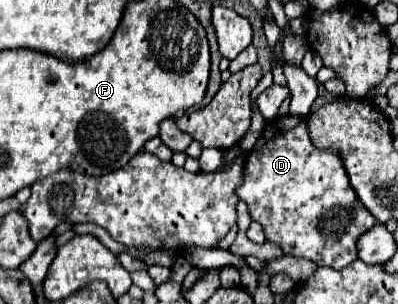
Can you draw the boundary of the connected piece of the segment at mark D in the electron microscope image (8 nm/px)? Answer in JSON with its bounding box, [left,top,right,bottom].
[236,114,376,266]

